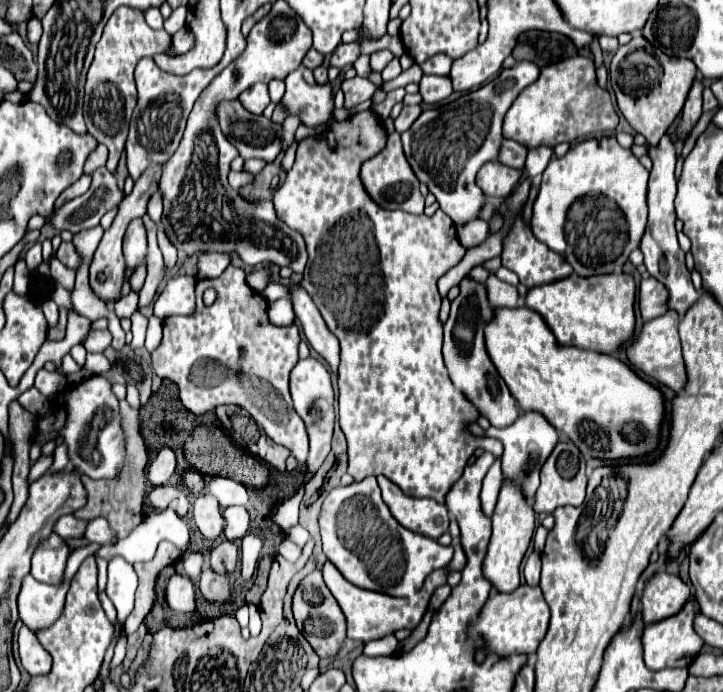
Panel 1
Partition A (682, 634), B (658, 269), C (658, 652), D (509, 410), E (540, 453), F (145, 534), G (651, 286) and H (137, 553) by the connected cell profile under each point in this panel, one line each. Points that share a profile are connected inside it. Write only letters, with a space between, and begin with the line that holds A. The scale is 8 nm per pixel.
A C
B
D
E
F H
G

